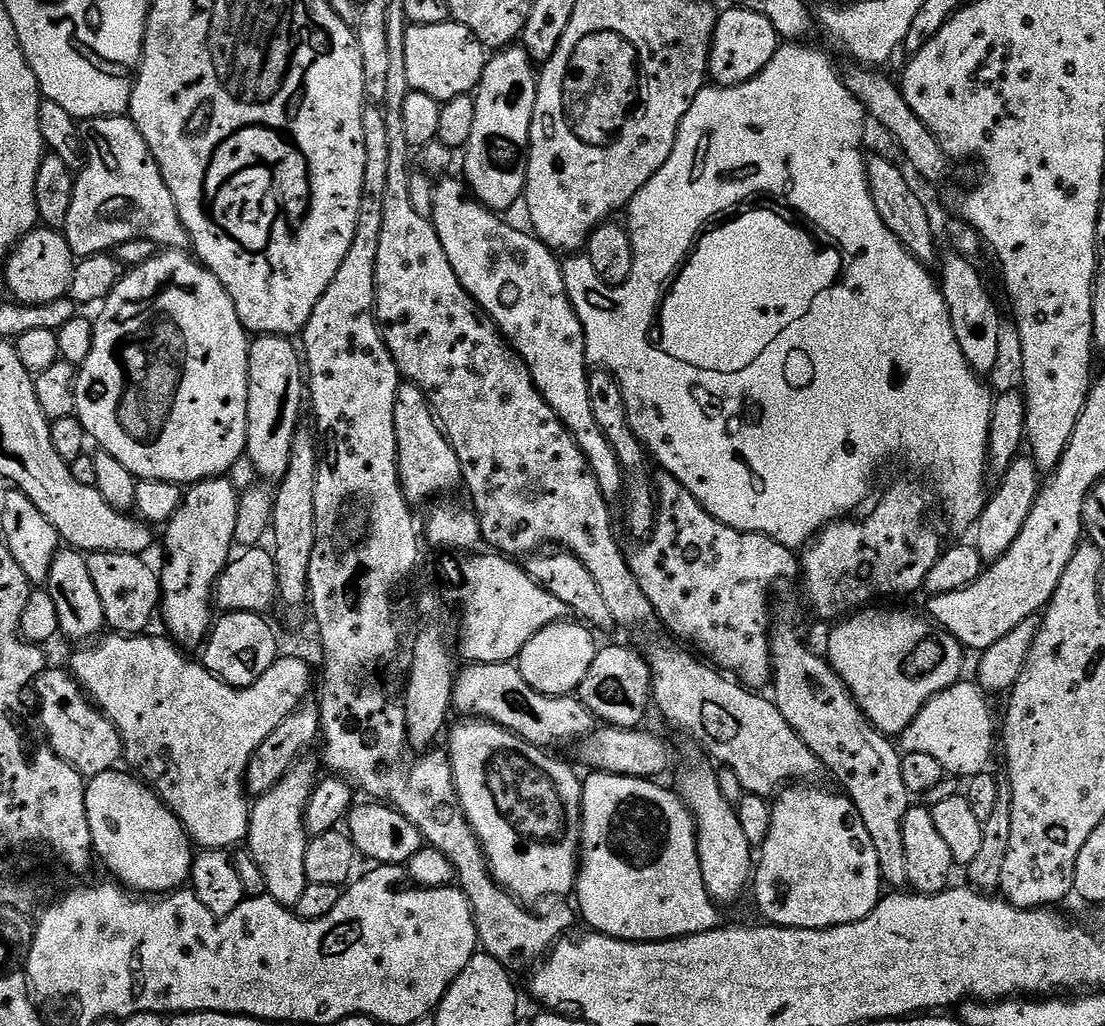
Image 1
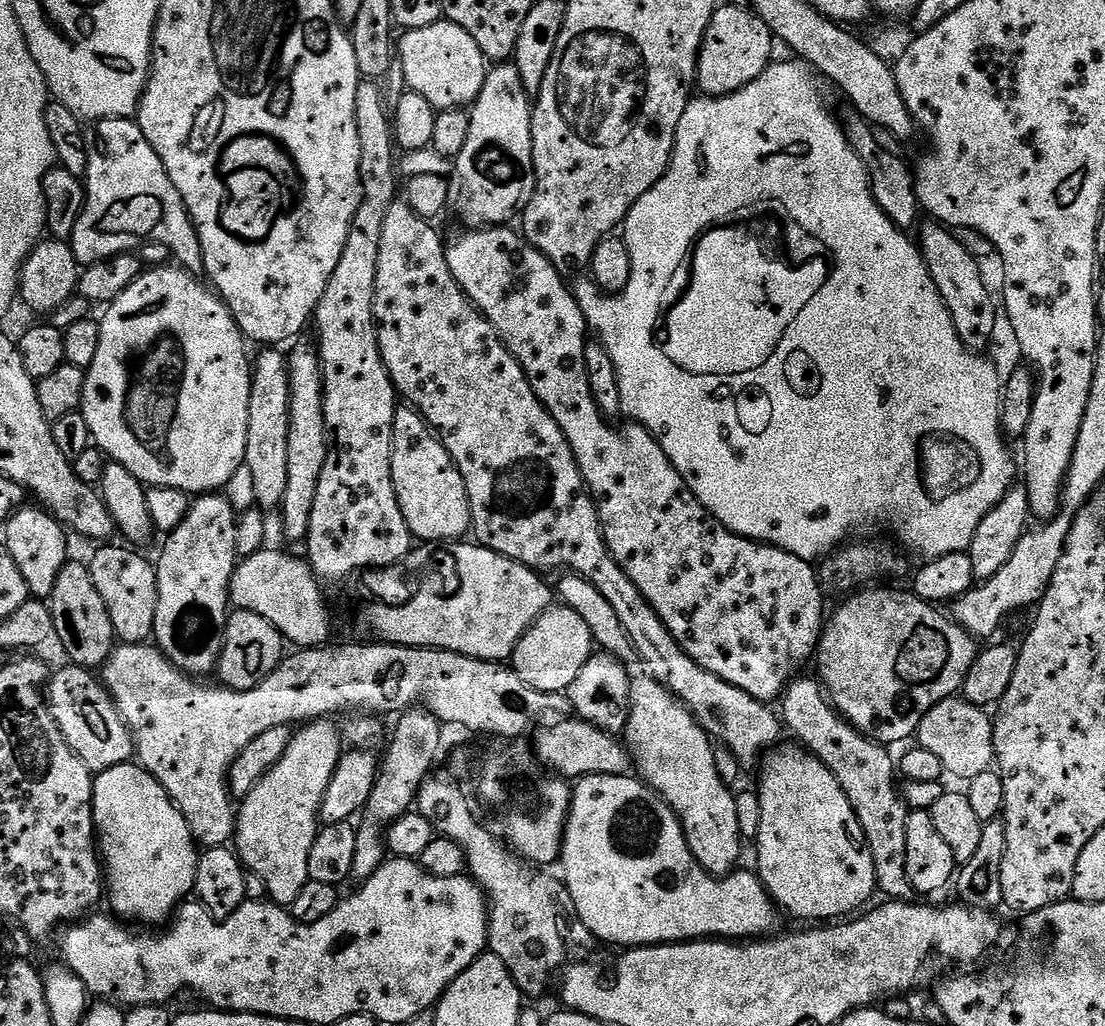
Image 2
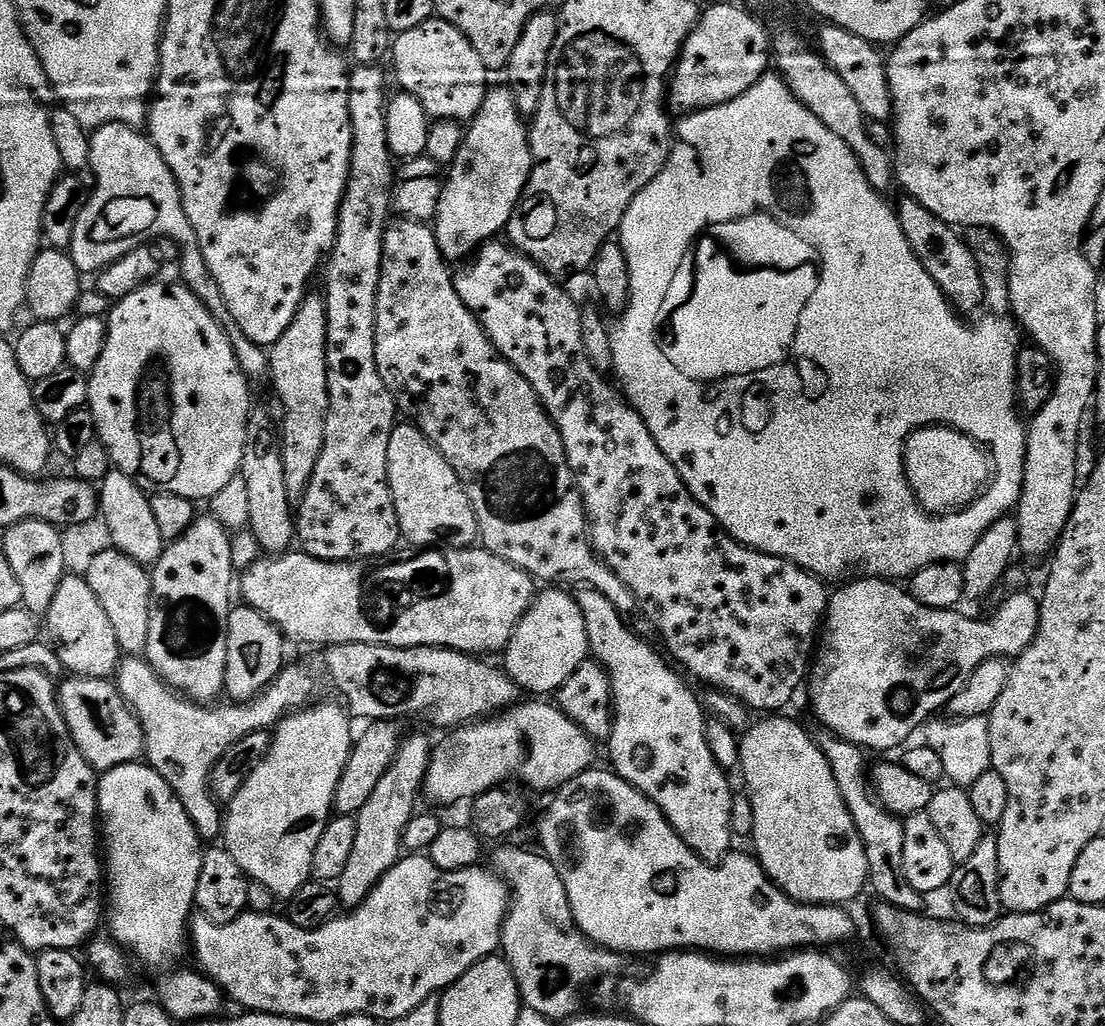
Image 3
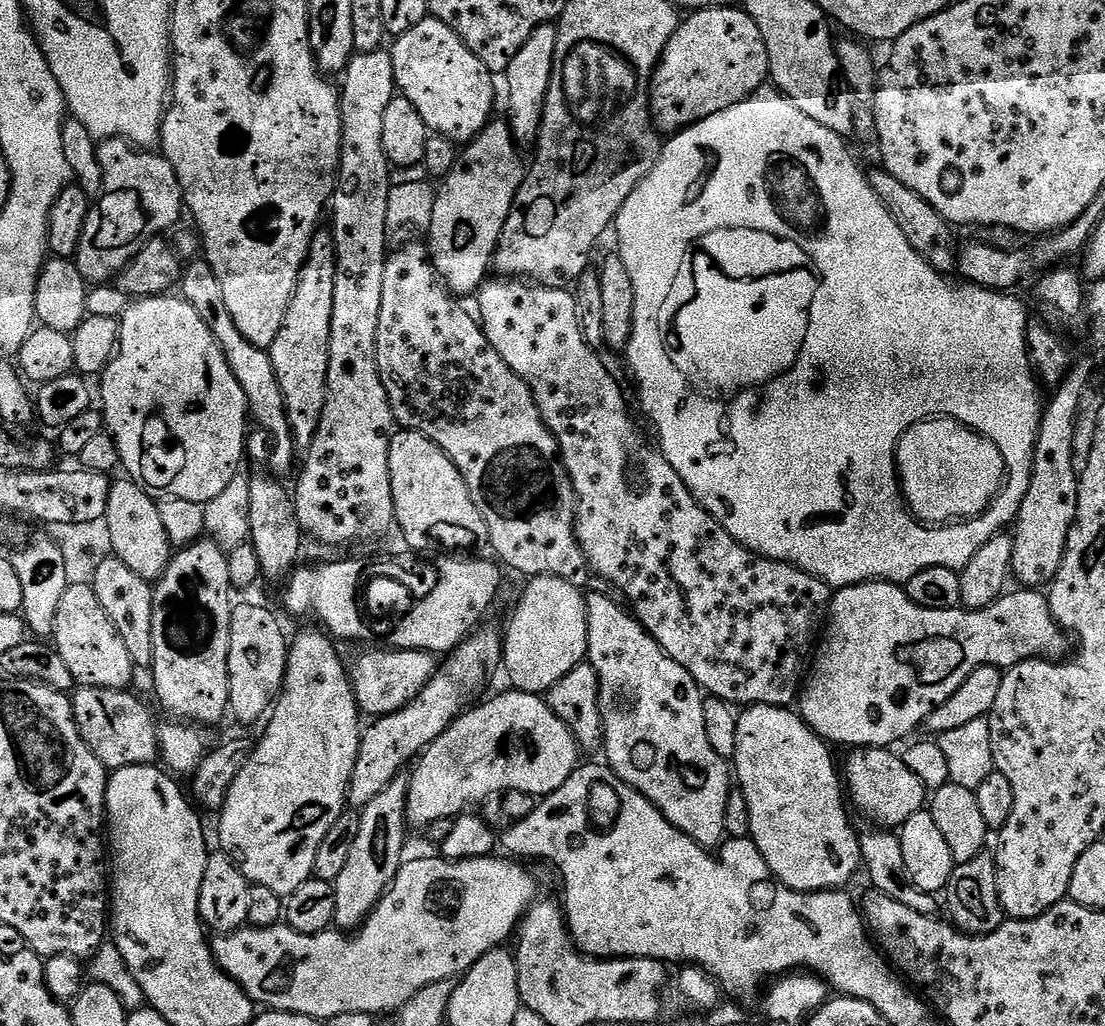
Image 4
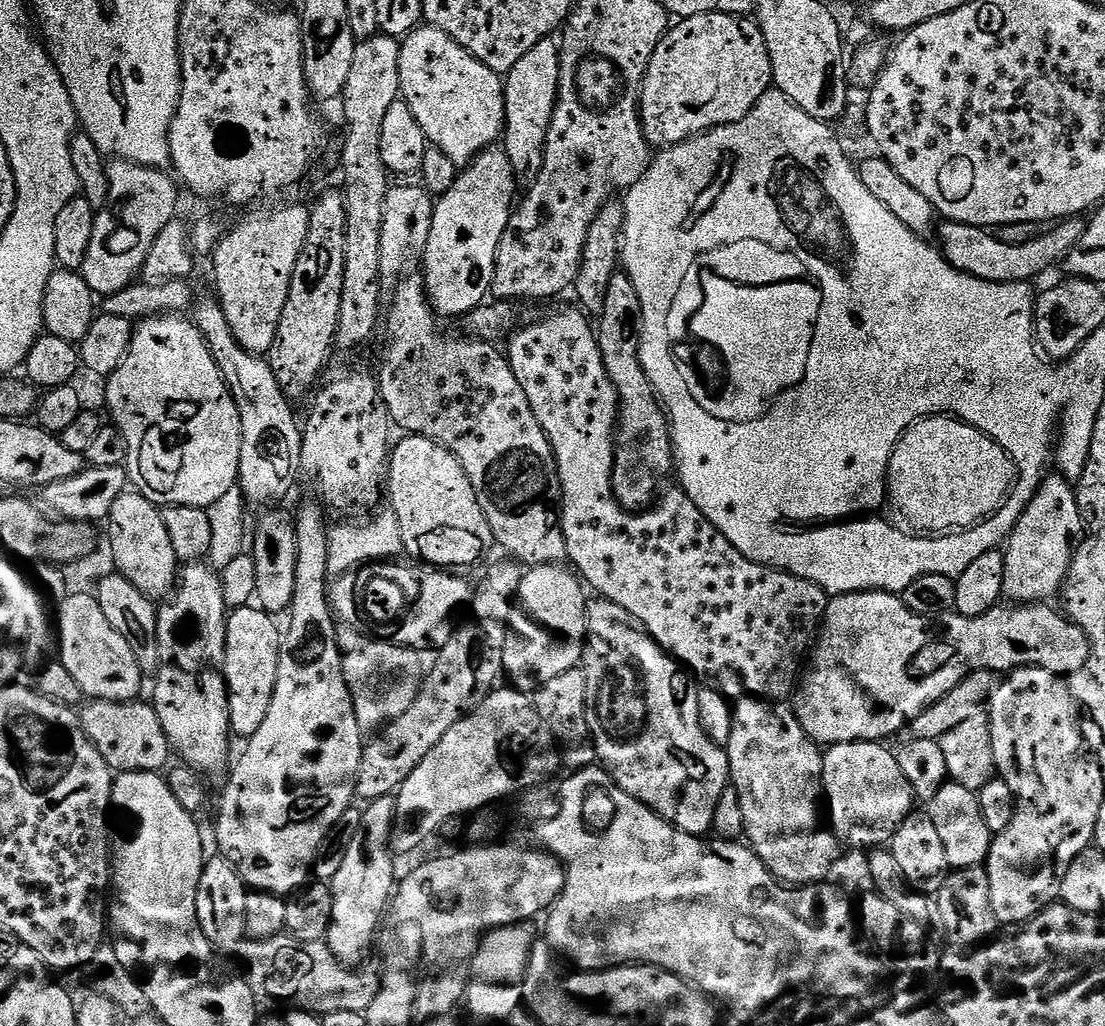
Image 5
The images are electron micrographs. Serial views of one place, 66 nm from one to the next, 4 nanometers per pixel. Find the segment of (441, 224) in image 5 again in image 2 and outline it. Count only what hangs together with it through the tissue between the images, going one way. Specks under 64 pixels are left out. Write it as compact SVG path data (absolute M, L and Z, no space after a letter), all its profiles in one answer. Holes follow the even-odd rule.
M500 62L489 71L476 103L471 105L470 134L462 154L454 157L456 184L460 187L460 216L471 229L485 226L504 226L512 215L525 203L530 188L532 171L532 109L533 101L522 86L515 63Z

